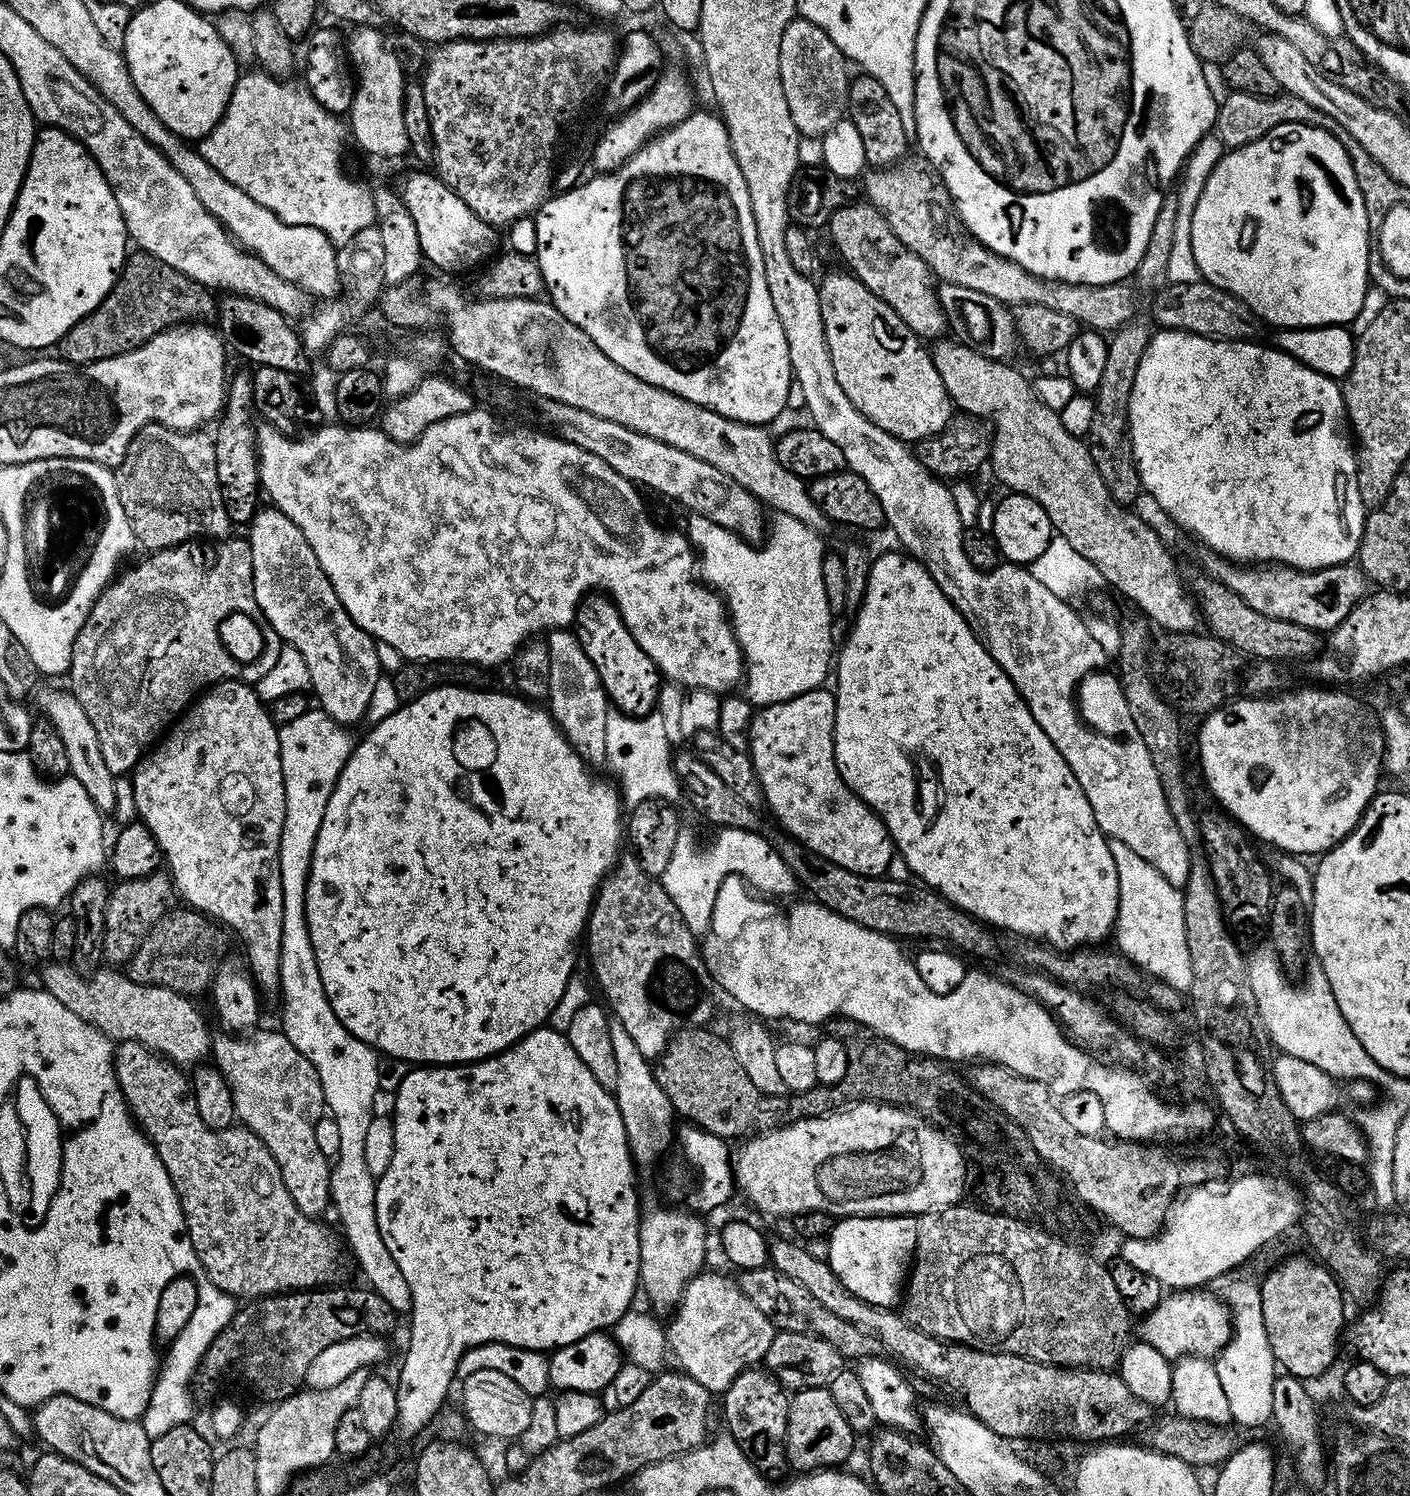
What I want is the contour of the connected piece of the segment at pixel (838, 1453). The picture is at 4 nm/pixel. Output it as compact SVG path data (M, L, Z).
M801 1388L789 1399L788 1421L786 1422L786 1464L796 1474L807 1474L821 1470L836 1470L848 1460L858 1440L850 1422L838 1410L830 1390L822 1388Z

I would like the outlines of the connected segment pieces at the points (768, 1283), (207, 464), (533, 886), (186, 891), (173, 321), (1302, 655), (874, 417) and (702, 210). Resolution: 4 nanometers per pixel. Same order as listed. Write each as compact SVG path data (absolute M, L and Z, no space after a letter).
M771 1266L741 1271L735 1277L735 1282L779 1331L822 1338L830 1342L830 1346L834 1346L834 1350L838 1350L838 1354L842 1354L848 1362L859 1362L881 1351L875 1336L869 1336L854 1326L854 1322L846 1322L846 1318L838 1318L838 1314L830 1314L830 1310L826 1310L826 1306L822 1306L822 1302L818 1302L818 1298L812 1297L805 1288L798 1286L794 1278L786 1278L786 1274Z
M147 424L132 440L124 461L115 468L118 498L136 535L136 544L148 548L144 550L173 548L175 544L187 544L197 538L224 538L234 528L234 521L220 489L216 441L206 433L204 430L179 432L164 424Z
M441 686L441 687L439 687L439 688L435 688L435 689L434 689L434 690L430 690L430 691L429 691L429 692L427 692L427 693L426 693L426 694L422 694L422 695L421 695L421 696L420 696L420 697L418 697L418 699L416 699L416 700L409 700L409 701L407 701L407 703L405 703L405 704L404 704L404 705L403 705L403 706L401 706L401 707L399 707L399 708L397 708L397 709L396 709L396 712L395 712L395 713L394 713L394 714L390 714L390 715L389 715L389 716L388 716L388 717L386 717L386 719L384 719L384 720L376 720L376 721L375 721L375 723L373 723L373 725L374 725L374 726L373 726L373 728L372 728L372 729L370 729L370 730L369 730L369 732L368 732L368 733L366 733L366 734L365 734L365 736L364 736L364 737L362 737L362 738L361 738L361 740L360 740L360 737L359 737L359 740L358 740L358 743L357 743L357 744L356 744L356 745L355 745L355 747L353 747L353 749L352 749L352 752L351 752L351 753L350 753L350 754L349 754L349 756L348 756L348 761L347 761L347 762L346 762L346 766L342 766L342 774L338 774L338 782L337 782L337 783L336 783L336 785L335 785L335 786L334 786L334 794L330 794L330 802L326 802L326 814L322 814L322 826L318 826L318 838L317 838L317 839L316 839L316 841L315 841L315 842L314 842L314 854L313 854L313 855L312 855L312 861L311 861L311 862L310 862L310 874L309 874L309 875L308 875L308 881L307 881L307 882L306 882L306 926L307 926L307 927L308 927L308 929L309 929L309 930L310 930L310 946L314 946L314 958L315 958L315 959L316 959L316 961L317 961L317 962L318 962L318 974L319 974L319 975L320 975L320 977L321 977L321 978L322 978L322 990L326 990L326 998L327 998L327 999L328 999L328 1001L329 1001L329 1002L330 1002L330 1006L331 1006L331 1007L332 1007L332 1009L333 1009L333 1010L334 1010L334 1014L338 1014L338 1022L342 1022L342 1026L346 1026L346 1030L350 1030L350 1034L354 1034L354 1038L358 1038L358 1039L359 1039L359 1040L361 1040L361 1041L362 1041L362 1042L366 1042L366 1043L367 1043L367 1044L369 1044L369 1046L370 1046L370 1047L372 1047L372 1048L375 1048L375 1049L376 1049L376 1051L377 1051L377 1053L380 1053L380 1054L383 1054L383 1055L384 1055L384 1056L385 1056L385 1057L387 1057L387 1056L386 1056L386 1055L388 1055L388 1056L393 1056L393 1058L394 1058L394 1059L396 1059L396 1060L413 1060L413 1061L412 1061L412 1062L411 1062L411 1063L412 1063L412 1064L413 1064L413 1065L416 1065L416 1066L451 1066L451 1065L454 1065L454 1064L471 1064L471 1063L473 1063L473 1062L475 1062L475 1061L478 1061L478 1060L485 1060L485 1058L487 1058L487 1057L488 1057L488 1056L496 1056L496 1055L498 1055L498 1054L499 1054L499 1052L504 1052L504 1051L505 1051L505 1050L506 1050L506 1049L507 1049L507 1048L509 1048L509 1046L511 1046L511 1044L516 1044L516 1043L518 1043L518 1041L520 1041L520 1040L521 1040L521 1039L522 1039L522 1038L523 1038L523 1036L529 1036L529 1034L530 1034L530 1033L532 1033L532 1031L534 1031L534 1029L535 1029L535 1028L538 1028L538 1027L541 1027L541 1025L543 1025L543 1024L544 1024L544 1023L545 1023L545 1021L547 1021L547 1019L548 1019L548 1015L550 1015L550 1013L551 1013L551 1012L552 1012L552 1011L553 1011L553 1010L554 1010L554 1006L558 1006L558 998L562 998L562 990L566 990L566 982L567 982L567 981L568 981L568 979L570 979L570 978L571 978L571 976L573 976L573 975L574 975L574 969L575 969L575 968L572 968L572 967L574 967L574 966L575 966L575 964L576 964L576 943L578 943L578 942L579 942L579 940L580 940L580 943L581 943L581 940L582 940L582 937L583 937L583 936L584 936L584 935L585 935L585 932L586 932L586 925L587 925L587 923L588 923L588 914L589 914L589 912L591 912L591 910L592 910L592 902L593 902L593 900L595 900L595 899L596 899L596 893L597 893L597 891L598 891L598 889L599 889L599 887L600 887L600 885L601 885L601 884L603 884L603 883L604 883L604 878L605 878L605 876L607 876L607 875L608 875L608 873L609 873L609 872L611 872L611 871L612 871L612 869L613 869L613 867L614 867L614 865L615 865L615 863L616 863L616 861L617 861L617 859L618 859L618 857L619 857L619 856L620 856L620 855L621 855L621 852L622 852L622 849L620 849L620 839L621 839L621 840L622 840L622 841L623 841L623 840L624 840L624 839L625 839L625 836L626 836L626 824L625 824L625 821L624 821L624 820L623 820L623 819L622 819L622 812L621 812L621 816L620 816L620 808L621 808L621 809L622 809L622 797L621 797L621 795L620 795L620 793L619 793L619 791L618 791L618 788L617 788L617 785L616 785L616 784L615 784L615 783L612 783L612 782L609 782L609 784L607 784L607 782L606 782L606 781L604 781L604 780L599 780L599 778L598 778L598 777L596 777L596 776L591 776L591 774L590 774L590 773L588 773L588 771L590 771L590 768L589 768L589 765L588 765L588 764L587 764L587 763L586 763L586 761L584 761L584 759L583 759L583 758L582 758L582 757L581 757L581 756L580 756L580 755L579 755L579 754L577 754L577 753L576 753L576 751L575 751L575 750L573 750L573 749L572 749L572 747L571 747L571 746L570 746L570 742L569 742L569 741L568 741L568 740L567 740L567 739L566 739L566 737L564 737L564 736L563 736L563 735L562 735L562 733L561 733L561 732L560 732L560 730L559 730L559 728L557 728L557 727L556 727L556 722L555 722L555 720L553 720L553 719L552 719L552 714L551 714L551 711L548 711L548 710L545 710L545 709L544 709L544 708L543 708L543 707L541 707L541 708L542 708L542 709L540 709L540 706L537 706L537 705L536 705L536 704L535 704L535 703L532 703L532 702L529 702L529 701L527 701L527 700L525 700L525 699L524 699L524 697L523 697L523 696L521 696L521 695L519 695L519 694L513 694L513 693L512 693L512 692L511 692L511 691L509 691L509 692L510 692L510 693L508 693L508 692L475 692L475 690L474 690L474 689L472 689L472 688L448 688L448 687L449 687L449 686Z
M221 680L207 689L169 727L166 735L141 759L131 773L134 788L134 803L139 823L144 824L158 842L160 855L181 901L185 900L189 909L203 912L213 921L225 924L225 929L233 928L236 936L248 947L246 959L248 967L259 987L265 993L275 993L280 987L280 963L282 962L282 874L278 866L278 850L282 842L282 822L286 822L286 786L282 778L282 754L280 753L280 729L272 721L271 711L261 700L255 687L243 680Z
M133 251L124 262L124 268L120 272L116 285L110 294L106 294L104 301L92 311L89 316L82 318L60 339L58 356L61 360L68 360L72 364L89 364L102 358L114 358L123 352L134 350L150 338L154 338L160 332L165 332L185 318L208 318L218 308L217 301L212 301L213 293L202 284L197 284L186 274L174 270L174 266L166 266L158 258L149 256L147 252Z
M1196 574L1193 580L1190 580L1190 595L1196 601L1199 615L1202 617L1202 624L1205 624L1207 631L1216 639L1221 640L1223 644L1229 644L1237 652L1243 652L1245 657L1253 658L1260 662L1273 662L1272 660L1301 660L1305 661L1319 653L1322 648L1321 633L1310 630L1306 626L1294 626L1294 622L1282 622L1282 618L1266 618L1266 614L1258 614L1248 603L1242 602L1238 594L1222 582L1203 574Z
M844 270L832 272L824 281L822 279L819 281L818 287L820 289L820 305L822 306L826 346L830 350L830 362L834 362L834 374L838 378L838 386L842 386L842 390L846 390L846 398L850 398L850 402L854 402L856 409L866 419L877 424L882 430L889 432L891 436L895 436L897 440L919 442L929 436L936 436L939 432L943 432L954 419L954 405L948 396L946 386L942 386L942 378L938 378L938 370L934 370L931 351L927 347L924 349L925 341L917 336L914 330L910 330L910 326L906 326L902 317L886 301L873 294L857 276Z
M693 110L667 130L653 135L629 156L625 164L611 172L593 175L593 180L577 183L544 201L535 213L536 254L544 286L550 303L574 326L586 330L594 338L594 346L610 358L622 370L634 374L650 386L658 386L667 392L678 394L703 408L714 410L728 420L741 420L744 424L771 425L771 420L788 404L788 391L793 391L794 377L790 350L786 346L786 334L782 334L782 322L770 302L770 286L766 286L766 266L762 266L762 250L758 246L758 230L754 226L754 210L750 202L750 190L746 178L732 152L728 128L715 111Z

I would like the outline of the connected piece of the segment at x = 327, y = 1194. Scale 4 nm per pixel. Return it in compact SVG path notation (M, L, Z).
M256 1030L251 1034L213 1035L210 1056L215 1067L219 1068L230 1086L237 1121L254 1134L258 1134L266 1150L274 1154L274 1162L278 1162L278 1170L282 1170L282 1182L286 1182L286 1190L290 1190L290 1198L294 1198L294 1206L298 1206L302 1214L320 1218L323 1217L324 1211L329 1211L332 1198L329 1176L330 1160L319 1150L315 1138L315 1126L326 1112L322 1082L318 1082L318 1070L310 1066L310 1058L294 1050L294 1042L284 1040L282 1044L279 1031L260 1031Z

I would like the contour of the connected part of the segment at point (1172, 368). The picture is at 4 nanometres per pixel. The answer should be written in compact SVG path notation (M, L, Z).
M1160 330L1149 339L1146 350L1142 354L1142 362L1138 362L1138 374L1134 374L1134 390L1130 394L1130 406L1128 407L1128 433L1132 439L1132 449L1136 459L1136 469L1140 475L1140 486L1145 493L1152 495L1152 500L1177 524L1180 528L1185 528L1192 536L1197 536L1199 543L1203 547L1209 548L1212 552L1217 552L1220 556L1226 557L1233 562L1271 562L1283 564L1290 568L1302 568L1305 570L1315 570L1318 568L1329 568L1335 564L1349 563L1359 553L1360 539L1364 529L1364 518L1366 509L1362 502L1362 494L1358 494L1358 474L1356 473L1356 449L1353 437L1350 435L1350 425L1348 423L1348 413L1344 410L1344 394L1341 385L1335 379L1316 373L1306 367L1302 362L1294 357L1281 352L1275 346L1263 348L1260 342L1249 342L1247 340L1212 340L1208 336L1199 336L1189 332L1177 332L1175 330Z

